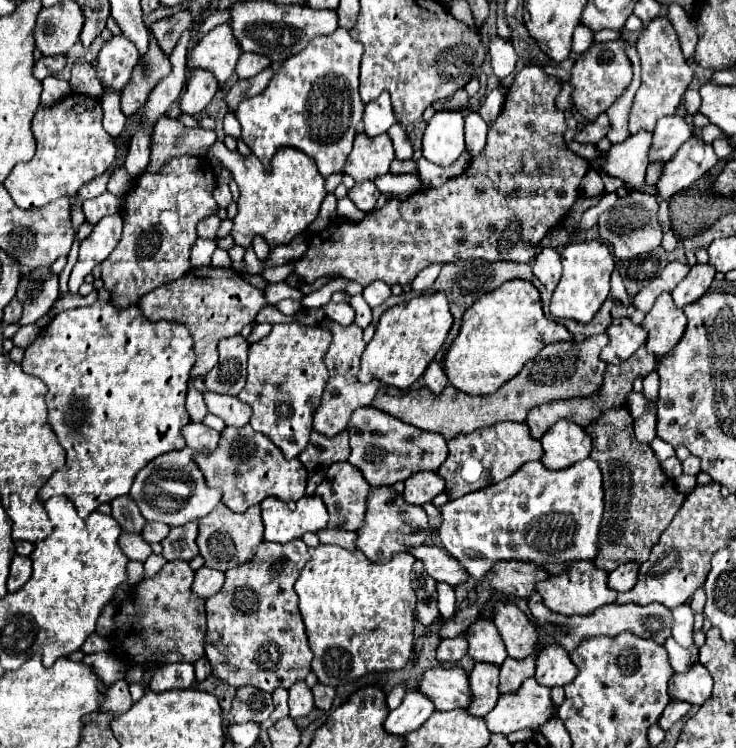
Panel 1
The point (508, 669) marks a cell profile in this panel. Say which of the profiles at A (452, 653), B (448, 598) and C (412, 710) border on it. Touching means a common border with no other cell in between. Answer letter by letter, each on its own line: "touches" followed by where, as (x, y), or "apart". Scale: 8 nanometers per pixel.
A: apart
B: apart
C: apart

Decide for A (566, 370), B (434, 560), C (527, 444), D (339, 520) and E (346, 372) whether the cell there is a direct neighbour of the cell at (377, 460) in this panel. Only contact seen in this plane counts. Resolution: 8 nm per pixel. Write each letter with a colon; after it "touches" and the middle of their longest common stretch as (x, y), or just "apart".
A: touches (408, 423)
B: apart
C: touches (446, 456)
D: touches (360, 472)
E: touches (354, 411)

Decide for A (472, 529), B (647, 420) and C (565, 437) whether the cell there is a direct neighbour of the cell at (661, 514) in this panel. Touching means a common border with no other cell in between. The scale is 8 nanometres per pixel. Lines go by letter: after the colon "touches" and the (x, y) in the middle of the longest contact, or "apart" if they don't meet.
A: touches (604, 503)
B: touches (635, 436)
C: touches (591, 441)

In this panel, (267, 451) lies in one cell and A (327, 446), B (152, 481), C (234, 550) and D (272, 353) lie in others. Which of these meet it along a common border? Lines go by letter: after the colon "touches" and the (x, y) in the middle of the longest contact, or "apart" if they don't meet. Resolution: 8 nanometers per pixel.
A: touches (307, 473)
B: touches (203, 472)
C: touches (236, 511)
D: touches (272, 442)

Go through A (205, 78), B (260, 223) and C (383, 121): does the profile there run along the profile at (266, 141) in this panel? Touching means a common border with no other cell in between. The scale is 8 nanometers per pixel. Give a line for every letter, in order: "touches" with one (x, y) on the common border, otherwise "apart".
A: apart
B: touches (291, 147)
C: touches (362, 111)

